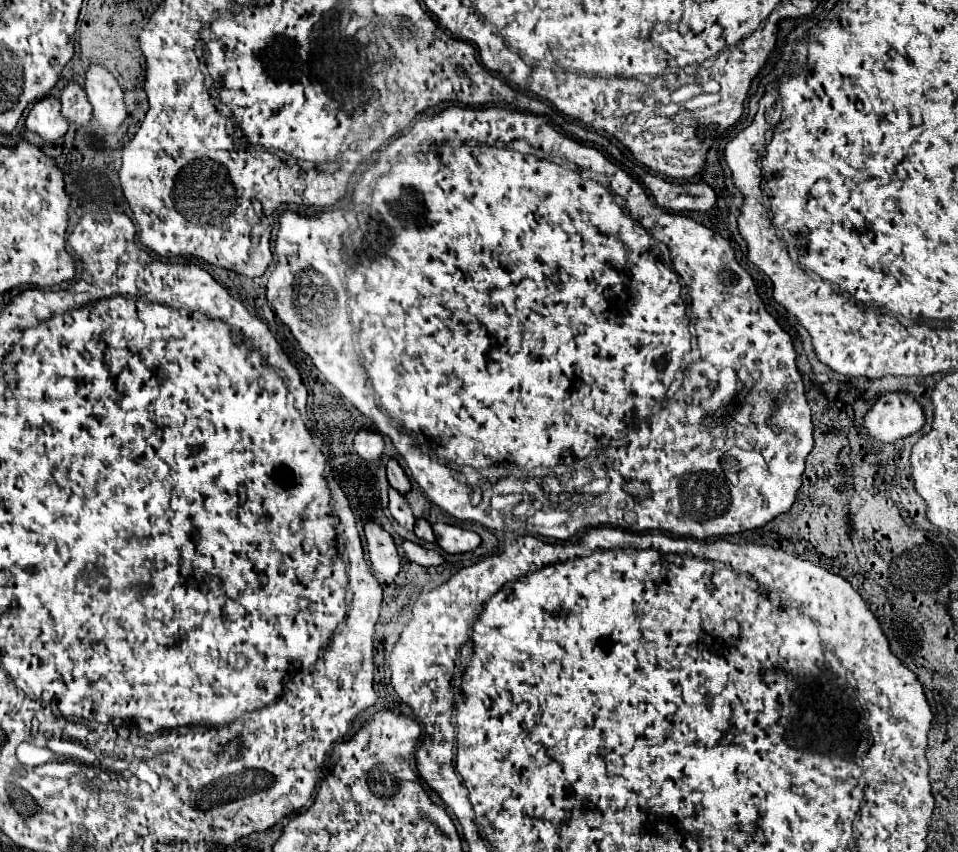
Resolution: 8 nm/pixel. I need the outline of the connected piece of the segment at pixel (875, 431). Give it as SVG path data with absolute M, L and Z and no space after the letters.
M892 392L878 398L864 418L864 428L870 438L892 444L900 438L916 434L924 426L922 406L904 392Z

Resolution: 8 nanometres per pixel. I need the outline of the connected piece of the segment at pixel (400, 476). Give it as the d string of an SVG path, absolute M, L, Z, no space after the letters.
M390 460L386 464L386 470L388 470L388 482L394 490L398 490L400 494L408 494L412 490L408 476L404 474L404 470L400 468L400 464L396 460Z

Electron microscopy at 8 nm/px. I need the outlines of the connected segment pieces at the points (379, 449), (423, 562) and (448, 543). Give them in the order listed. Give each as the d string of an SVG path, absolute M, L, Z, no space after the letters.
M360 430L354 438L354 450L362 460L376 462L384 452L384 438L372 430Z
M408 540L402 542L402 550L404 550L408 560L412 560L412 562L416 562L420 566L438 566L438 564L444 562L438 552L426 550L420 544L414 544L414 542L408 542Z
M434 524L434 534L436 534L436 544L448 552L448 554L462 554L476 550L480 546L480 536L476 532L452 526L452 524Z

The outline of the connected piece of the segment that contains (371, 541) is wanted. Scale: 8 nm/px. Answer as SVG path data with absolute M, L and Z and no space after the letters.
M368 522L364 526L364 534L372 570L378 574L380 580L392 582L400 570L400 556L396 552L392 536L374 522Z

